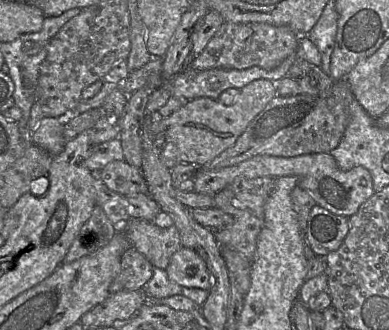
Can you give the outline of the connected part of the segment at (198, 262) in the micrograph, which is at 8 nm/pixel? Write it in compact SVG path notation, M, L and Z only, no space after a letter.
M186 247L172 255L165 271L170 281L183 287L210 291L213 286L205 261L196 251Z

